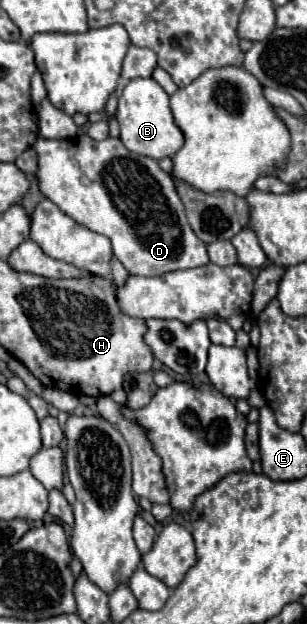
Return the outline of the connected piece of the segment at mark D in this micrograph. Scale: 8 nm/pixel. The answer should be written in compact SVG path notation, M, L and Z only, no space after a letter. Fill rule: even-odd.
M80 134L70 140L46 140L40 136L34 144L34 150L38 152L38 182L42 194L80 226L108 236L112 240L114 256L124 264L130 274L162 276L172 270L208 264L206 244L196 238L186 220L184 204L176 194L174 178L164 172L154 158L128 152L120 138L108 136L106 140L98 142L92 140L88 134Z

